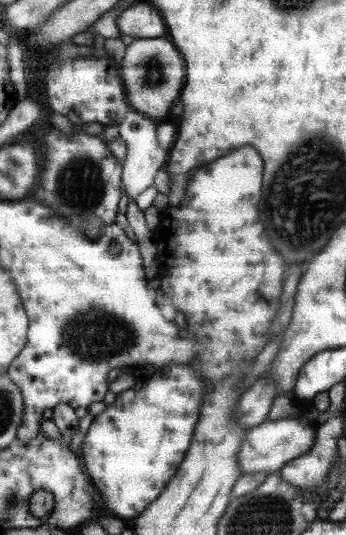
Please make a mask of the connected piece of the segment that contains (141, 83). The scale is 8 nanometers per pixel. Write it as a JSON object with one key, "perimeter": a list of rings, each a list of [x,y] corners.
{"perimeter":[[[165,38],[137,39],[127,50],[121,63],[121,79],[128,97],[129,106],[146,115],[152,121],[161,121],[169,115],[171,105],[177,101],[186,78],[187,65],[177,51],[176,45]]]}

